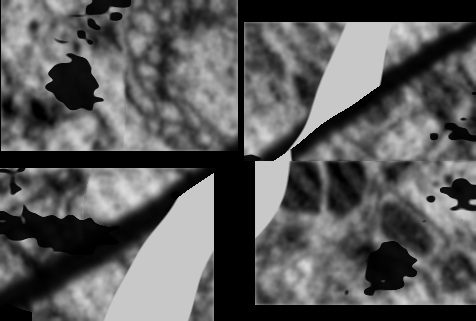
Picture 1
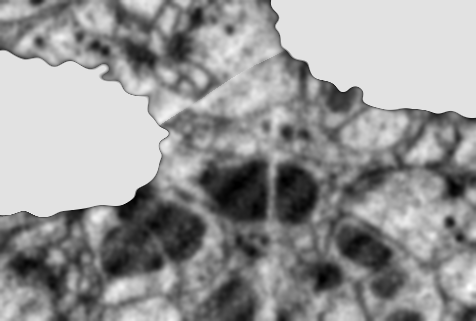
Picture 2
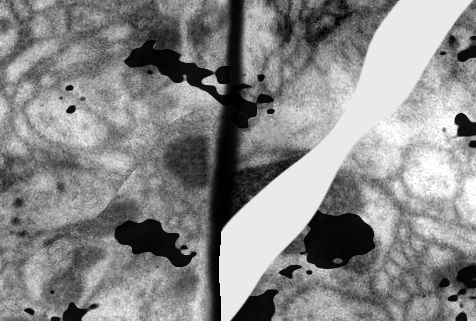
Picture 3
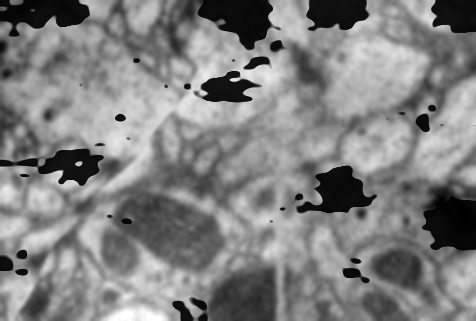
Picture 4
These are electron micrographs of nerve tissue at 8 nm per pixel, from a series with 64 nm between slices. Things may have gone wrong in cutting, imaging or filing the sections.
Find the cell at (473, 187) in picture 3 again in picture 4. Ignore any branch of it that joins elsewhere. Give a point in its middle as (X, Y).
(44, 204)

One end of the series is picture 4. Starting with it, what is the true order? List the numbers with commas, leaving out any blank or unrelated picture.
4, 3, 2, 1

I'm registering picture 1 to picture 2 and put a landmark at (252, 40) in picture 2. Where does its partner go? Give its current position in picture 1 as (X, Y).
(226, 78)

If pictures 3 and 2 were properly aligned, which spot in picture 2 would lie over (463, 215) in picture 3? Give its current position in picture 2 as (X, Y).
(12, 220)

